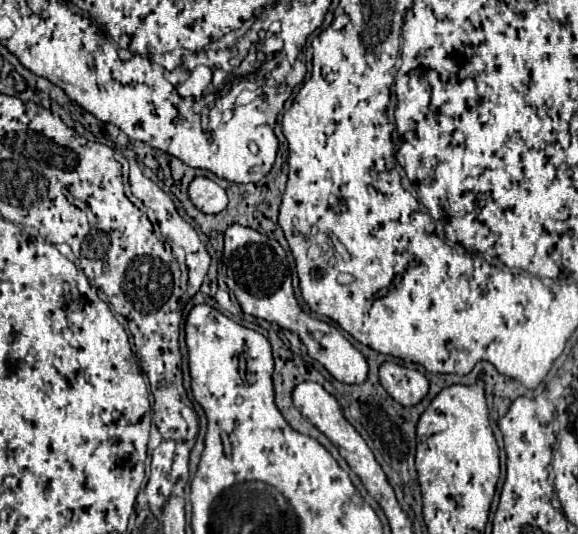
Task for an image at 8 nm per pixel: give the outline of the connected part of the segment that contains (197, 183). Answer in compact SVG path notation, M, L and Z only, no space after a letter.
M197 176L189 184L189 198L205 214L217 214L227 206L227 194L225 190L215 184L211 178Z

